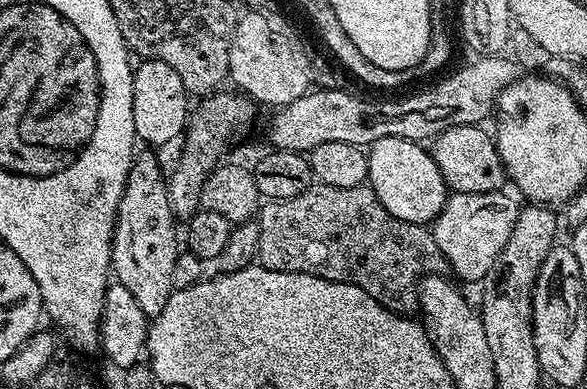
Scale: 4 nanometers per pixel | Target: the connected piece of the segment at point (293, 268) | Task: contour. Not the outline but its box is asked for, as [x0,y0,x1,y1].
[257,183,449,314]

